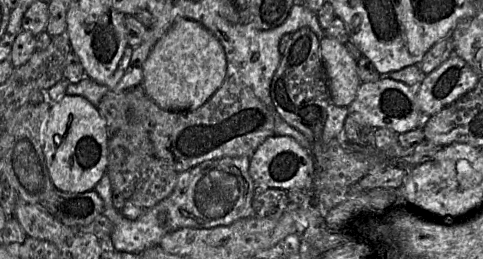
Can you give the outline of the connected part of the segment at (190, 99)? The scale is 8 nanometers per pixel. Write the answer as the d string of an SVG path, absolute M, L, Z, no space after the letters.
M177 18L144 62L142 87L162 109L193 111L207 102L226 78L226 56L219 40L200 23Z

